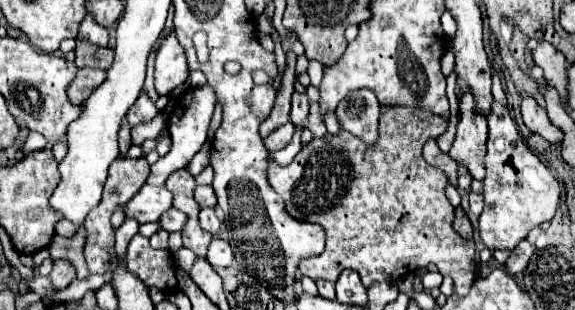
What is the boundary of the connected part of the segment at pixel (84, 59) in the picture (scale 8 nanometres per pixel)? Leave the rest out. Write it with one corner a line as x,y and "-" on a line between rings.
81,38
75,40
77,42
77,58
75,58
75,64
79,68
83,66
93,66
93,68
103,68
103,70
109,70
111,68
111,62
113,62
113,50
111,48
101,48
101,46
91,46
91,42
83,42

